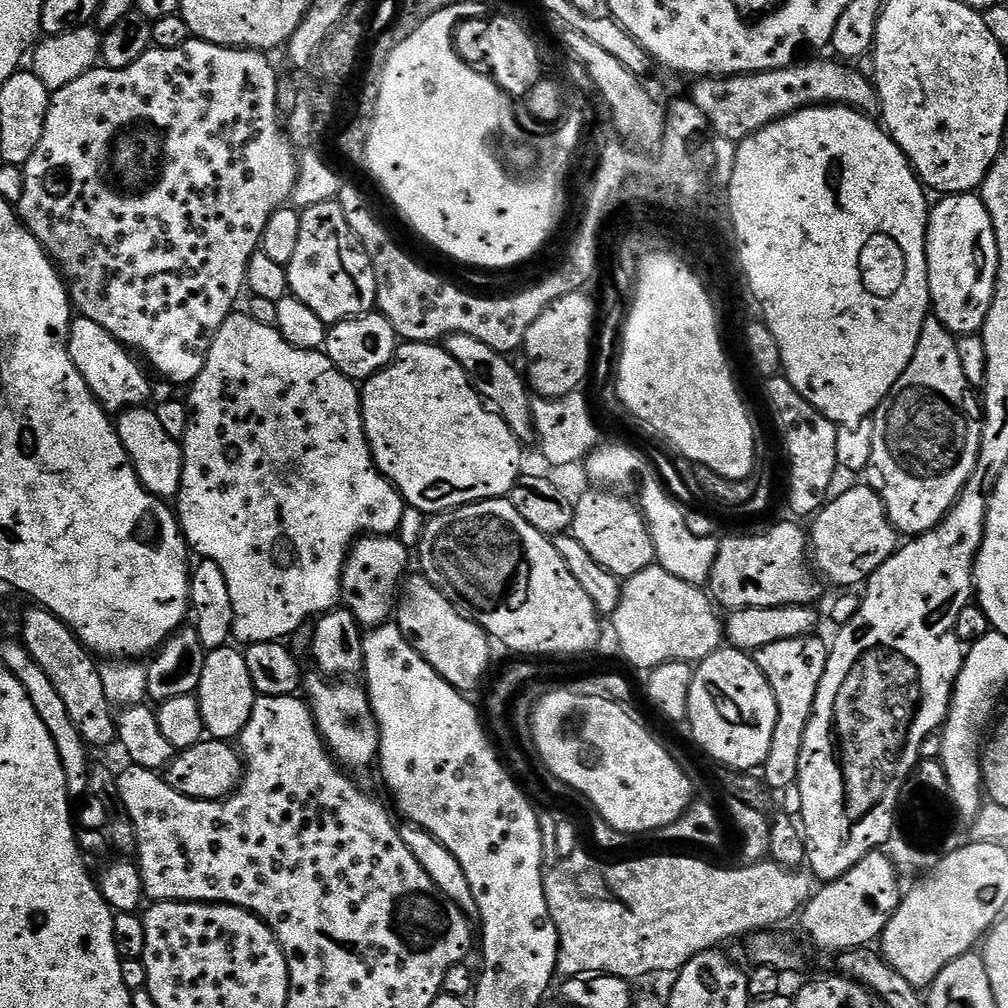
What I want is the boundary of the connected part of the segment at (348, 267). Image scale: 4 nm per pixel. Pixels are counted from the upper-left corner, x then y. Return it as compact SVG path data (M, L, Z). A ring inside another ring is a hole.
M336 200L318 202L314 206L300 212L302 231L298 233L298 246L294 250L294 258L286 265L288 269L288 291L298 297L326 326L349 320L352 316L365 316L376 307L376 279L374 266L364 244L354 234L354 230L346 222L342 206Z

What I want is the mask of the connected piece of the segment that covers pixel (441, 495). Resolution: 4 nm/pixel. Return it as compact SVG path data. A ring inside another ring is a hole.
M401 343L396 357L380 372L363 381L360 409L376 468L396 487L405 505L425 514L448 512L480 500L499 500L521 479L522 441L506 422L480 399L462 366L439 343Z

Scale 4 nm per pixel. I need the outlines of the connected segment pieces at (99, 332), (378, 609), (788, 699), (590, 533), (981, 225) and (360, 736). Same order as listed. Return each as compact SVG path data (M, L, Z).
M81 315L73 319L68 327L68 353L76 369L83 374L92 396L105 412L119 414L149 403L148 395L151 394L152 388L144 377L145 369L140 369L136 365L137 357L106 330L102 330L98 322L90 322L90 318Z
M361 535L348 550L348 557L340 579L340 598L343 607L365 629L371 630L387 624L397 611L398 597L402 592L408 568L410 550L395 535Z
M819 635L802 638L786 638L782 642L770 642L754 653L758 670L770 682L778 706L778 722L774 726L774 738L770 742L770 754L762 765L762 779L772 790L783 790L798 781L798 762L802 754L802 738L812 717L818 686L826 670L829 645L819 640Z
M592 491L596 492L588 492L580 501L578 499L575 501L572 509L570 535L578 542L582 542L586 554L590 554L590 558L594 558L594 562L598 562L598 566L602 566L607 572L613 572L617 578L627 578L653 567L656 564L654 542L648 529L648 523L644 521L644 514L639 507L629 497L621 496L615 492Z
M948 194L931 205L928 213L928 289L932 299L930 308L935 319L946 326L953 336L975 336L983 329L986 314L996 293L998 274L998 242L990 214L983 199L976 194Z
M316 676L309 680L307 677L307 699L310 701L312 716L316 719L316 729L320 731L328 751L341 765L349 769L364 768L367 764L375 765L380 754L380 727L372 713L367 691L361 685L359 688L352 684L356 682L329 682Z

